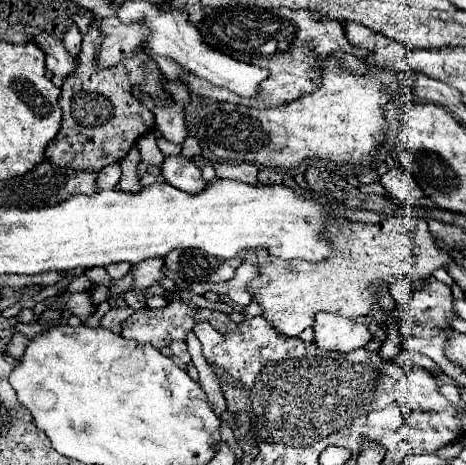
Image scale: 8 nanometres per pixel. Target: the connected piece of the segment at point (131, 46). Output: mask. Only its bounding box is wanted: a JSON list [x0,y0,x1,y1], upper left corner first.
[100,18,150,68]

